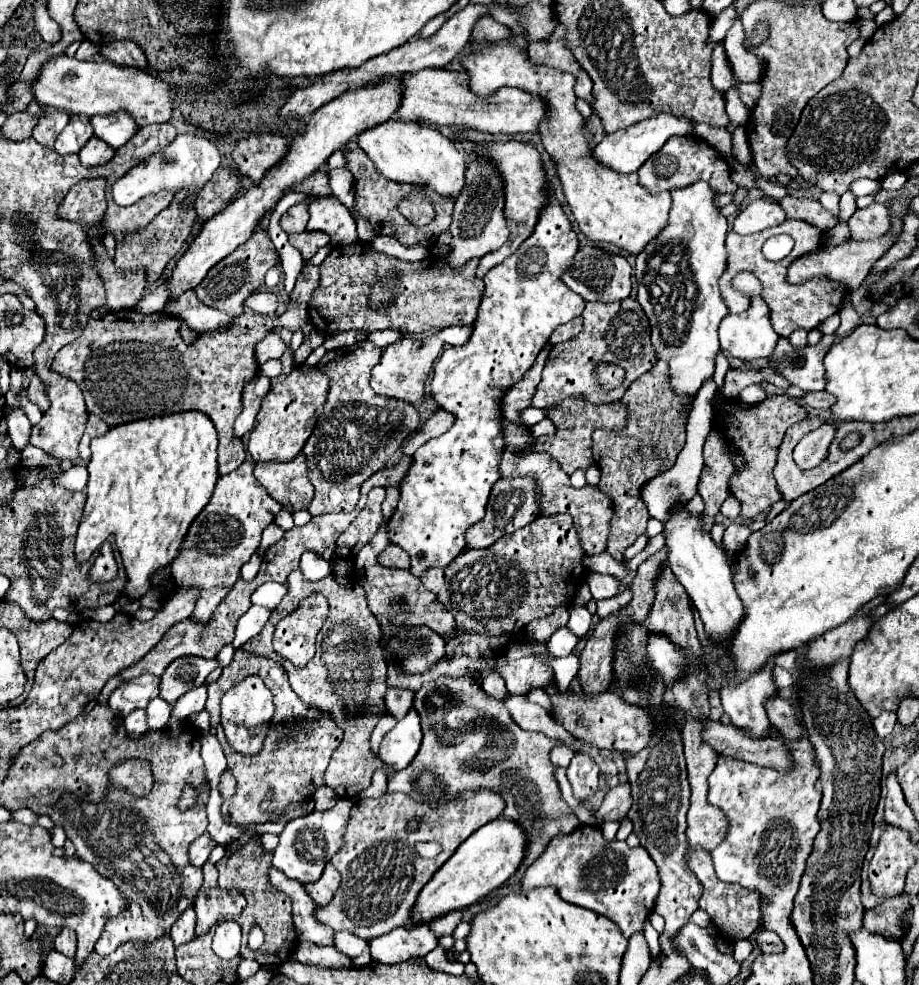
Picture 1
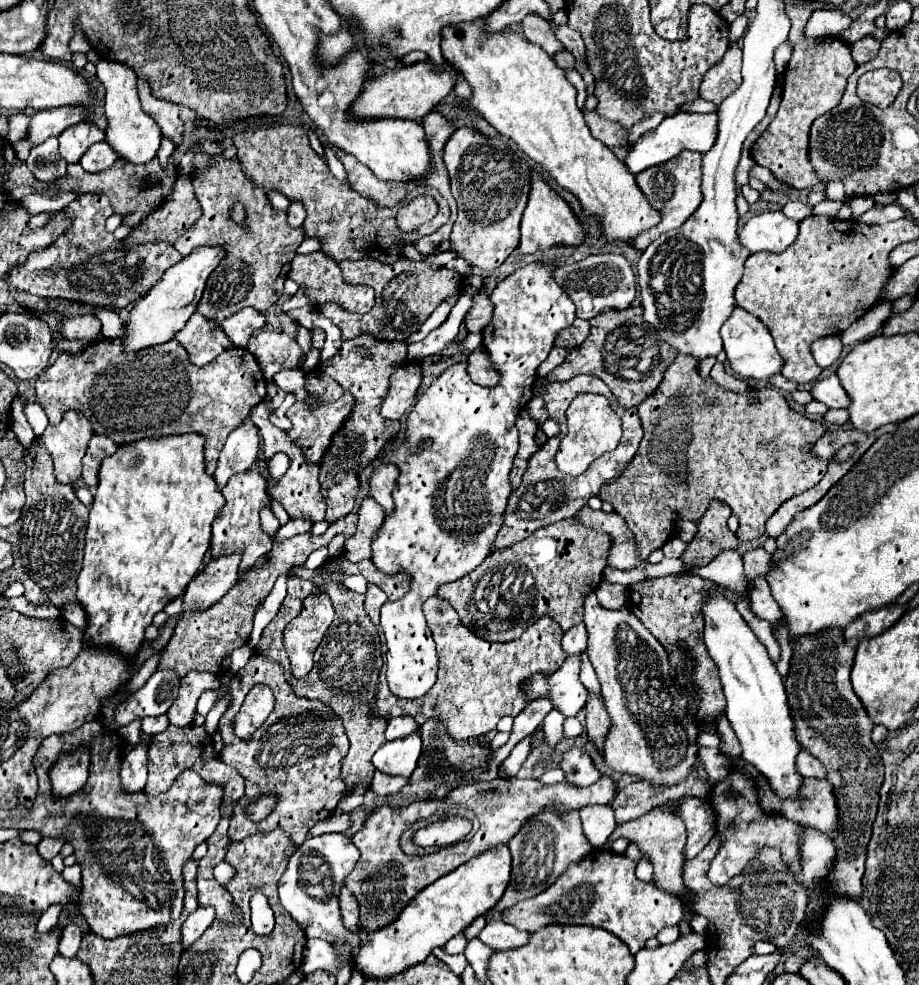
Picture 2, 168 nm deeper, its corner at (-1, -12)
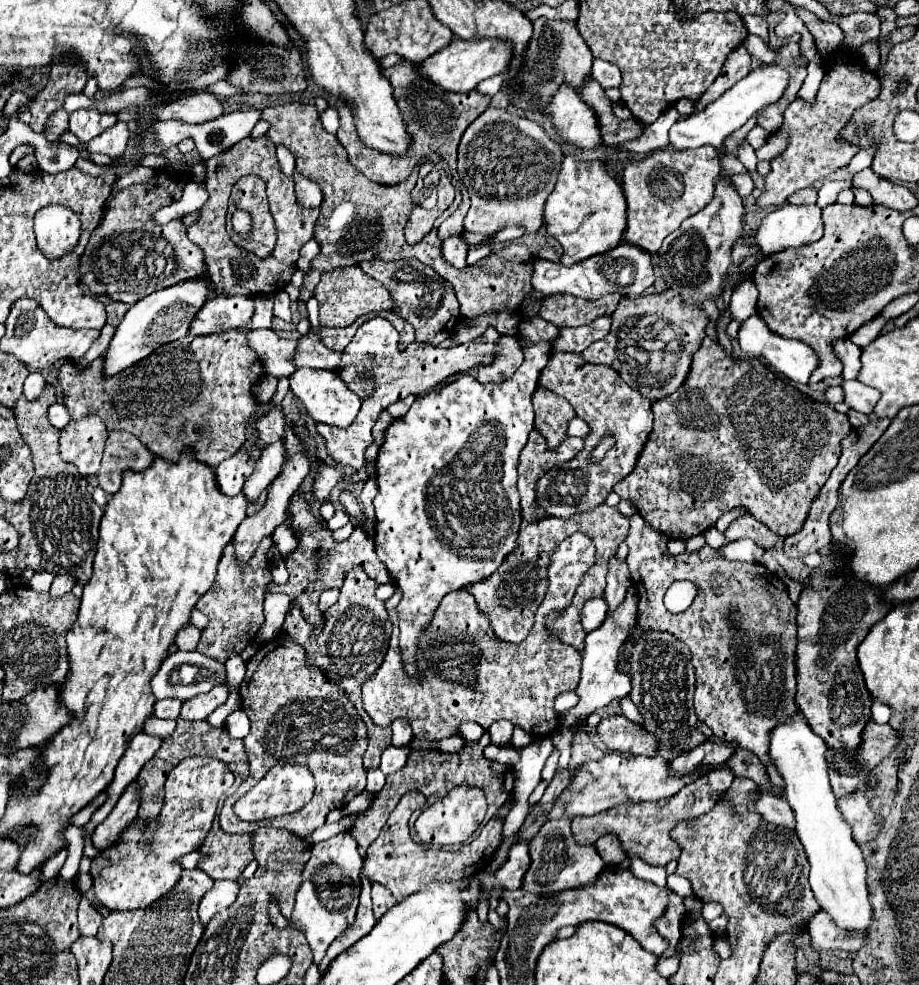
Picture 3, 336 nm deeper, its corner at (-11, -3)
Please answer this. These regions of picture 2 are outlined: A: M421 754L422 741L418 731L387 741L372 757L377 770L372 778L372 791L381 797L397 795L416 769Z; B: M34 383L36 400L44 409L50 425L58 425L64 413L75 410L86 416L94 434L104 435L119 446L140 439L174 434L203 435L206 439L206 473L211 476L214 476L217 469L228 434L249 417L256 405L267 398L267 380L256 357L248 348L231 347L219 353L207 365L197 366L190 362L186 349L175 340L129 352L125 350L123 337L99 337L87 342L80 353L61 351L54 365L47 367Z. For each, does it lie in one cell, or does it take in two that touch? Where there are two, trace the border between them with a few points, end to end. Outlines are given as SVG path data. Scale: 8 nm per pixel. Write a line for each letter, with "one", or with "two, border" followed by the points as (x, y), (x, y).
A: two, border (377, 770), (379, 769), (388, 774), (404, 776), (407, 779)
B: one

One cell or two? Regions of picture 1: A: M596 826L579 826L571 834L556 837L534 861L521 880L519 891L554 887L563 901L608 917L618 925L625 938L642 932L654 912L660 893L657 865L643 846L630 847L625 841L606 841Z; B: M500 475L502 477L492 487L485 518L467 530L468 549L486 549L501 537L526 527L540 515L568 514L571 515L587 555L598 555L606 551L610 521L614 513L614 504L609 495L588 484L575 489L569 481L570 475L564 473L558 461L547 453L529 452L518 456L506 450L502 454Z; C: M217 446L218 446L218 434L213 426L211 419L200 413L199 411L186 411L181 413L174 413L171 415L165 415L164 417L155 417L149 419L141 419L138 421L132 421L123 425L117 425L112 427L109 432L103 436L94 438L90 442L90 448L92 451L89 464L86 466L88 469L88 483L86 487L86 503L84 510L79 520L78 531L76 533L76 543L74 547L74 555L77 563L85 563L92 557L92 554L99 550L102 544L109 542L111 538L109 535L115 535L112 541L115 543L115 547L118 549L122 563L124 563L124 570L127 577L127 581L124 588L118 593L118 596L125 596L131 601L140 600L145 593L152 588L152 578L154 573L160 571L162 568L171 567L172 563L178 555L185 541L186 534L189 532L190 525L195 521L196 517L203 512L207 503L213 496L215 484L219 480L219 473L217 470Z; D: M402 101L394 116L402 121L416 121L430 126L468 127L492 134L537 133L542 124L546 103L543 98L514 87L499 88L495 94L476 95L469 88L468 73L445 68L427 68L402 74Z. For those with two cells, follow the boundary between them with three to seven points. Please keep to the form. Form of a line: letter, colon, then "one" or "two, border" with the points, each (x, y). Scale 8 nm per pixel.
A: one
B: two, border (502, 476), (527, 475), (532, 478), (537, 483), (537, 503), (540, 514)
C: one
D: one

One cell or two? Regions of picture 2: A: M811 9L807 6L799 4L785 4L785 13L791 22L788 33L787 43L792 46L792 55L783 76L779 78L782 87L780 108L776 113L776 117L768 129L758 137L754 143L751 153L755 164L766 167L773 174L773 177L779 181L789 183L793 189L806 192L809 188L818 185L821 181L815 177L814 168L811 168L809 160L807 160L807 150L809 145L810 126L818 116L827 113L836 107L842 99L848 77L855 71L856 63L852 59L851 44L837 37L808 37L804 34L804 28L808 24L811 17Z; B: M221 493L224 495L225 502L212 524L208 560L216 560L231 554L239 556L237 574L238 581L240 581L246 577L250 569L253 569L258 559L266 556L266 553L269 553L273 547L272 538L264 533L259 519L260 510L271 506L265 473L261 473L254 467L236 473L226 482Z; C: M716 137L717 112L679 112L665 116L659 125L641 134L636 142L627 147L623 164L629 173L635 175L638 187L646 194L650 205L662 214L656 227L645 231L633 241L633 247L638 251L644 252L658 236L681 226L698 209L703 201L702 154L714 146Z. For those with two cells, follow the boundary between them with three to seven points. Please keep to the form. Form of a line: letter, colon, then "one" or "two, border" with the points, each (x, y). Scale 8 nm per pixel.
A: one
B: one
C: two, border (702, 153), (683, 149), (672, 158), (650, 166), (635, 176)

